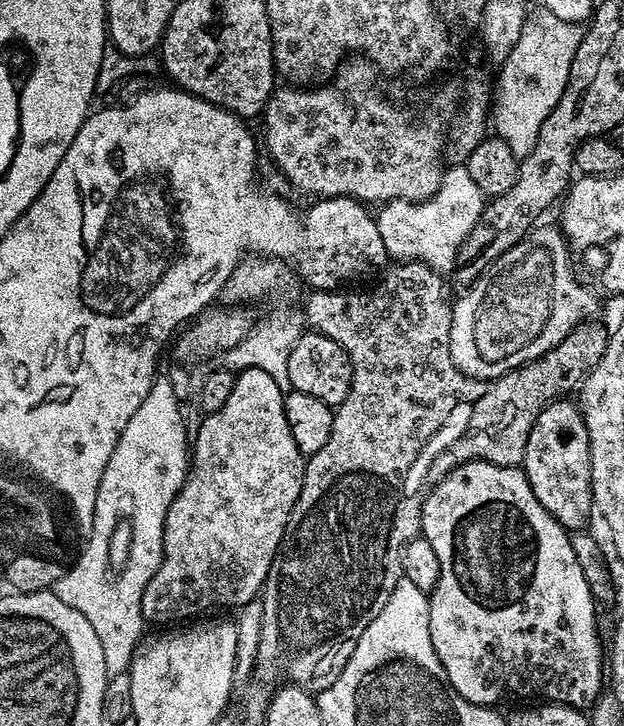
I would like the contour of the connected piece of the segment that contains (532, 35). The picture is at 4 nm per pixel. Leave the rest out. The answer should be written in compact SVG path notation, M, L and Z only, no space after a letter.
M543 10L529 15L522 26L522 35L514 45L514 50L506 58L504 64L499 65L500 85L497 83L494 88L494 132L514 150L518 158L523 158L534 150L534 142L538 138L538 130L542 130L542 122L558 106L562 94L566 90L566 82L570 78L570 66L574 62L574 54L582 42L584 32L570 22L562 22L554 18L554 14Z

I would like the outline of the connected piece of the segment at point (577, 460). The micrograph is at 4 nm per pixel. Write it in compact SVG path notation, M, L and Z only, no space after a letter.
M561 398L547 404L538 414L534 426L526 442L526 454L522 471L530 482L530 490L534 490L534 498L542 502L542 506L552 517L560 523L569 533L578 532L589 527L588 519L594 516L592 503L592 467L590 466L590 438L584 425L584 416L571 399Z

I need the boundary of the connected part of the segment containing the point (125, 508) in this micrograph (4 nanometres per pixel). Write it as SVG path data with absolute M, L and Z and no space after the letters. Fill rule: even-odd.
M179 362L172 364L168 370L168 380L164 374L157 375L150 386L150 394L142 398L142 406L134 410L134 418L126 422L126 430L122 430L122 438L118 438L118 446L114 446L114 454L110 454L110 462L106 462L106 470L100 479L88 545L80 551L80 557L76 563L64 576L59 577L54 585L56 596L62 598L66 606L78 610L78 614L82 614L82 618L86 618L86 622L94 626L94 634L98 634L98 642L102 642L102 654L106 657L106 670L109 677L127 673L132 666L132 656L145 635L146 621L142 614L142 594L150 578L154 578L164 557L164 527L166 526L166 512L170 510L170 502L174 502L178 490L190 476L190 432L184 429L180 400L186 399L191 392L193 395L194 380L192 384L191 369L187 365ZM134 510L142 510L142 536L146 536L146 555L136 563L136 572L122 576L122 572L110 570L106 574L104 570L105 545L112 531L113 520L119 513L131 513L132 516L140 518L140 514L134 514ZM137 578L136 586L133 582Z

